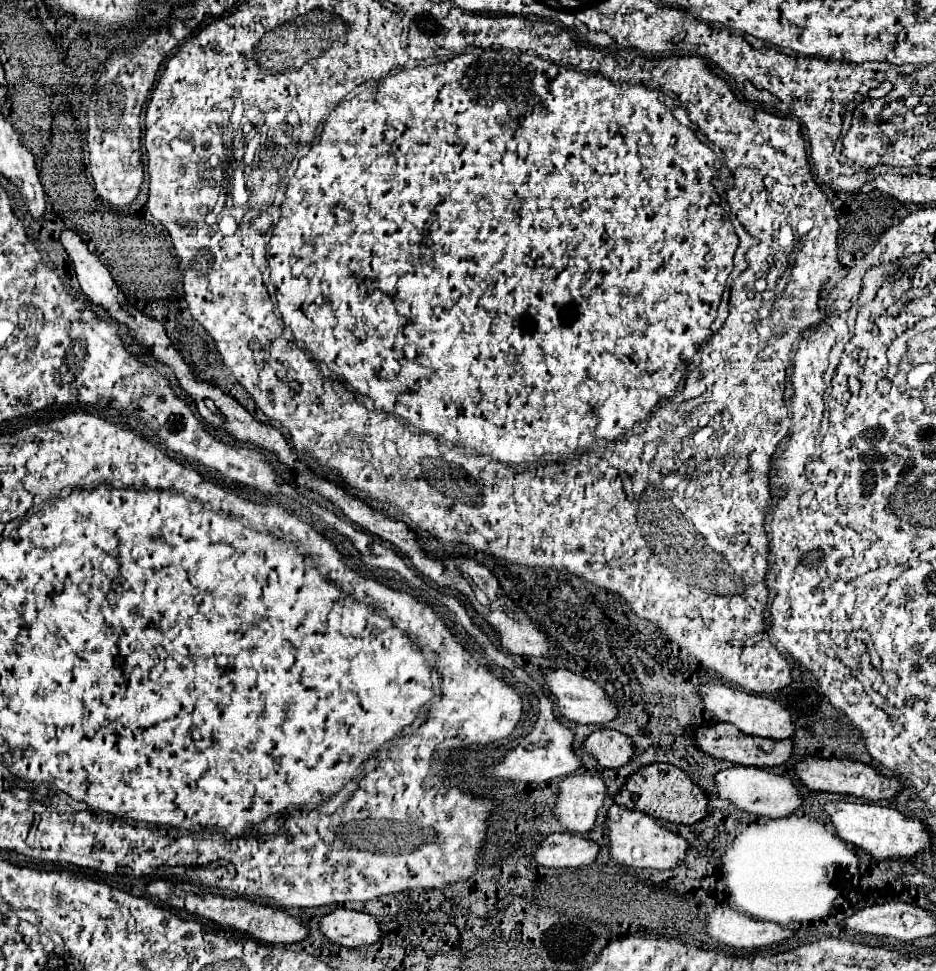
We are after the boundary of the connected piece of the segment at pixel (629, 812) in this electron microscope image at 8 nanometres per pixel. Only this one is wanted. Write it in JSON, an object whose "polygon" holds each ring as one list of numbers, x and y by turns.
{"polygon":[[613,805,609,809,605,837,611,843,611,857,615,861,629,865,629,867,641,867,641,869,659,869,659,871,675,869,685,863,687,851,691,849,689,843,681,835,661,827,655,817,643,811,621,807,621,805]]}

